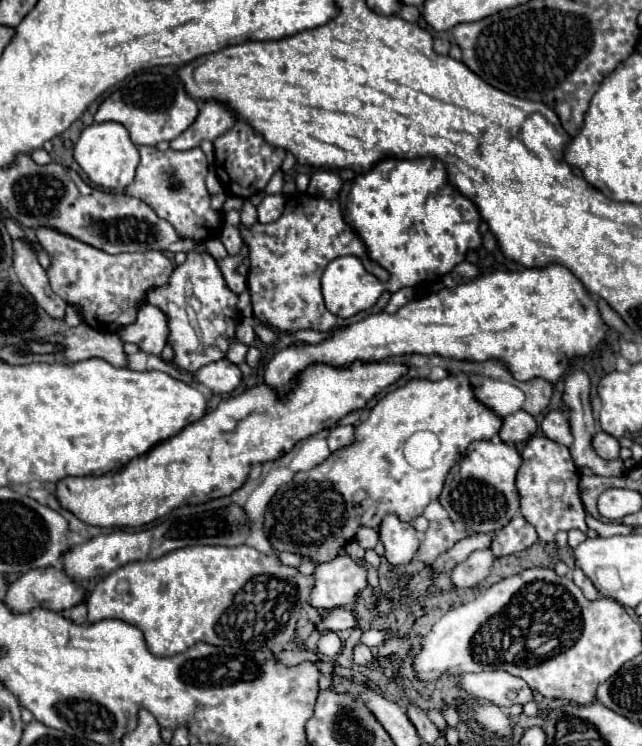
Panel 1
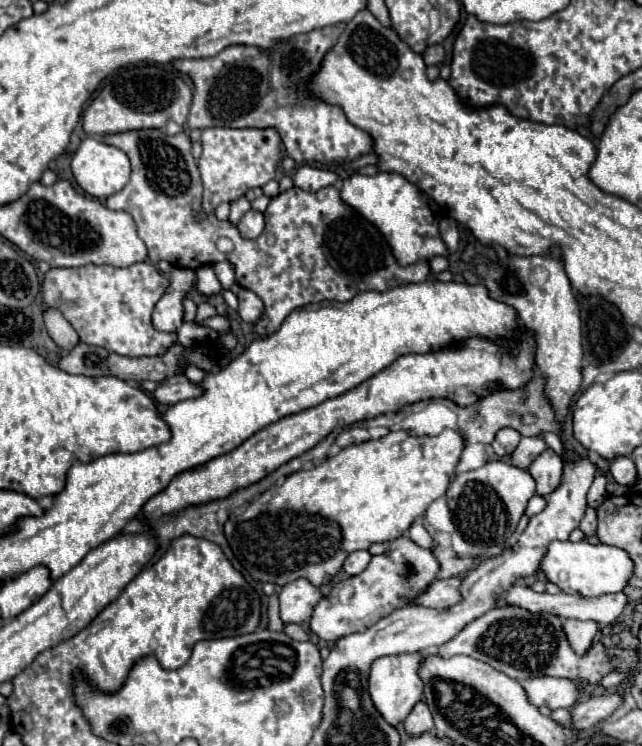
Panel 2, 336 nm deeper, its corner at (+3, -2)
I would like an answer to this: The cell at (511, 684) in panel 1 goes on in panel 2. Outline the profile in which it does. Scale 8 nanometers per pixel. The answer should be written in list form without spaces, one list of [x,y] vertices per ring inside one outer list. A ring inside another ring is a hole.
[[[530,678],[524,684],[524,690],[536,706],[548,706],[550,710],[556,708],[574,708],[576,702],[584,696],[584,690],[580,688],[580,682],[570,678]]]

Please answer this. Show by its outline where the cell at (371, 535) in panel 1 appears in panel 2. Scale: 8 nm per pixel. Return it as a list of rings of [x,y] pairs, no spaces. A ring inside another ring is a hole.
[[[368,550],[352,552],[352,554],[344,560],[344,572],[346,572],[346,574],[350,574],[350,576],[360,574],[360,572],[368,566],[370,558],[372,558],[372,556],[370,556],[370,552],[368,552]]]

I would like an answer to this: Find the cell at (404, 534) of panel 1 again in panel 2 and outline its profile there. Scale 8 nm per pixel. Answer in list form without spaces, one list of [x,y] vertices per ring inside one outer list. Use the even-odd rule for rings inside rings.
[[[400,536],[390,542],[388,552],[372,556],[364,572],[334,584],[332,592],[314,606],[310,632],[326,642],[334,642],[354,632],[364,632],[394,610],[410,606],[412,600],[438,578],[438,572],[440,564],[430,550],[420,548],[408,536]]]

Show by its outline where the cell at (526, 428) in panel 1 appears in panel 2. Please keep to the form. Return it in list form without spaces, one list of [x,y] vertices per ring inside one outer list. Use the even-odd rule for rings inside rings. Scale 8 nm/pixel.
[[[502,428],[502,430],[496,434],[494,442],[492,442],[492,448],[494,448],[496,456],[498,456],[498,458],[510,456],[512,450],[518,446],[520,438],[522,438],[520,432],[516,432],[514,428]]]

